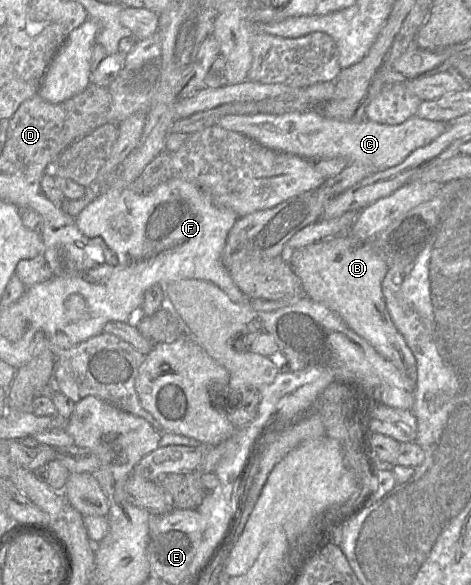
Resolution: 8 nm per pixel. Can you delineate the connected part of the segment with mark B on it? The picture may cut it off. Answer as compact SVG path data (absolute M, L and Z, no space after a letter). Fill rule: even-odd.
M346 234L326 238L295 249L289 265L300 279L305 295L336 312L354 332L415 385L416 360L391 320L382 292L388 265L372 242L360 243L353 235Z

